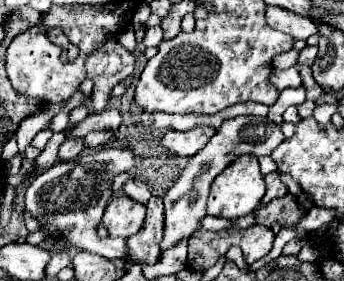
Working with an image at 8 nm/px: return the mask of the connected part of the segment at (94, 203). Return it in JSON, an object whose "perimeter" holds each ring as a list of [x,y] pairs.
{"perimeter":[[[102,149],[90,151],[82,157],[82,161],[64,161],[60,165],[50,167],[46,173],[36,177],[32,185],[26,189],[24,207],[32,213],[32,217],[40,219],[44,225],[56,225],[62,231],[60,247],[76,247],[88,253],[98,253],[106,259],[124,261],[126,239],[100,239],[96,235],[96,225],[102,219],[102,213],[110,199],[110,179],[118,173],[128,171],[134,165],[134,155],[130,149]]]}

